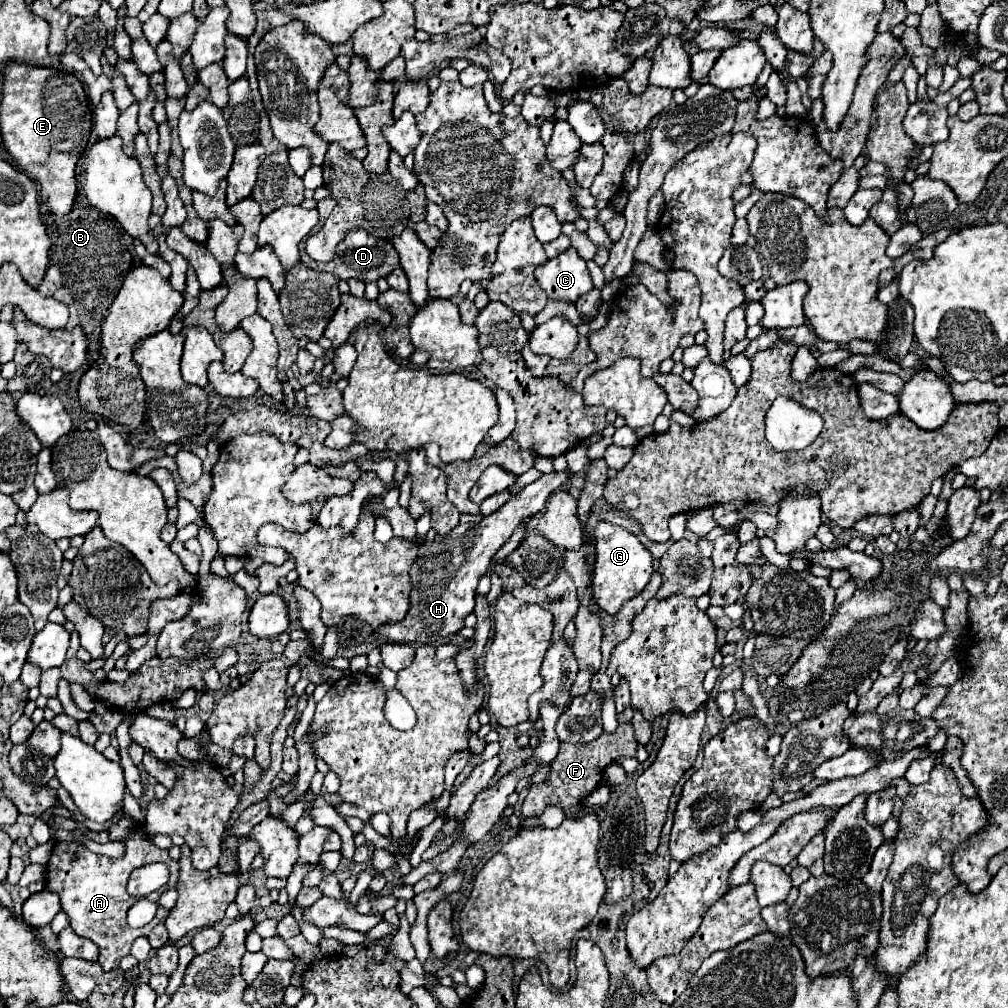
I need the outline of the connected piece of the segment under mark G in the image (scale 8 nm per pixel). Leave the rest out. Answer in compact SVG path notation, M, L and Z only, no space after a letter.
M604 521L598 523L598 527L594 529L594 539L596 539L596 565L594 565L594 577L592 577L594 601L606 613L616 615L626 601L636 597L648 585L654 573L654 563L652 563L654 557L638 541L636 535L612 523L604 523Z

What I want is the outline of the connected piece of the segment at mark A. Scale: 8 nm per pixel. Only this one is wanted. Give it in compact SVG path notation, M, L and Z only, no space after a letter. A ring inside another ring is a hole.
M132 831L124 843L126 843L126 855L124 855L120 861L116 861L116 859L104 857L104 855L94 855L92 851L88 851L88 849L86 849L84 845L80 845L80 843L60 841L60 843L54 845L54 851L52 851L52 855L50 855L50 861L48 861L48 865L46 865L46 889L60 895L62 911L68 915L70 927L72 927L80 937L88 937L90 941L94 941L94 943L98 945L98 949L100 949L98 963L100 963L100 967L102 967L104 971L116 969L118 963L120 963L120 959L126 957L126 955L130 955L130 947L132 947L132 943L134 943L136 937L148 937L150 931L154 929L154 925L166 921L168 909L160 907L160 905L158 905L158 899L160 899L160 895L162 895L166 889L176 887L176 883L178 883L178 873L180 873L178 861L172 861L172 859L168 857L168 851L156 847L146 835L140 835L138 831ZM156 861L162 861L162 863L166 863L166 865L170 867L170 881L168 881L160 891L146 895L148 901L152 901L152 903L158 905L154 919L152 919L148 925L140 927L140 929L132 929L132 927L126 923L126 913L128 913L128 909L130 909L138 899L132 897L132 895L128 895L128 891L126 891L128 877L130 877L130 873L132 873L134 869L138 869L138 867L142 867L142 865L148 865L148 863L156 863Z

